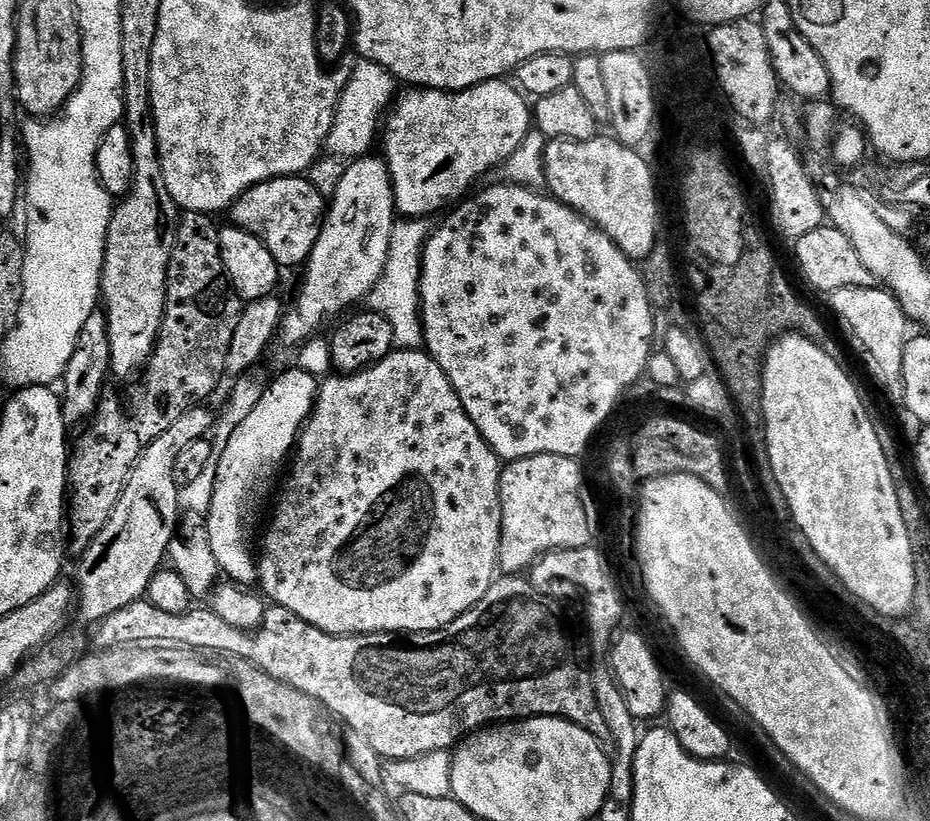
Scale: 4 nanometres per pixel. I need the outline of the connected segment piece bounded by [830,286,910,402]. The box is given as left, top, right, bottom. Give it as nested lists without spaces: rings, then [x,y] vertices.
[[[843,288],[841,292],[831,293],[830,300],[840,315],[840,320],[848,324],[860,344],[864,364],[872,376],[880,374],[884,380],[884,392],[896,402],[903,401],[904,383],[902,382],[902,354],[910,339],[906,333],[908,319],[903,308],[891,292],[884,288]]]

